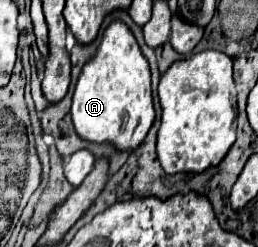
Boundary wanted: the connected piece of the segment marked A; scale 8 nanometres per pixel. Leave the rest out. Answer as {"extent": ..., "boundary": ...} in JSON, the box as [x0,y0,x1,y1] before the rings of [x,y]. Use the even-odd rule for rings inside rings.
{"extent":[72,21,154,153],"boundary":[[[114,21],[104,33],[96,57],[84,65],[78,79],[72,103],[74,131],[84,141],[110,143],[118,151],[130,153],[144,143],[154,117],[148,61],[130,29],[122,21]]]}

